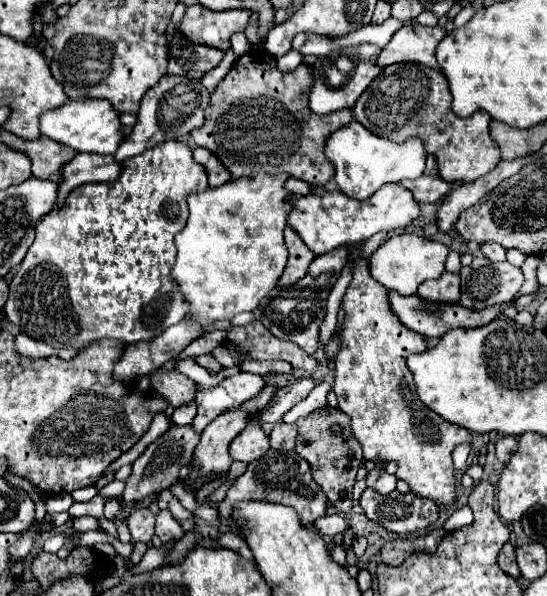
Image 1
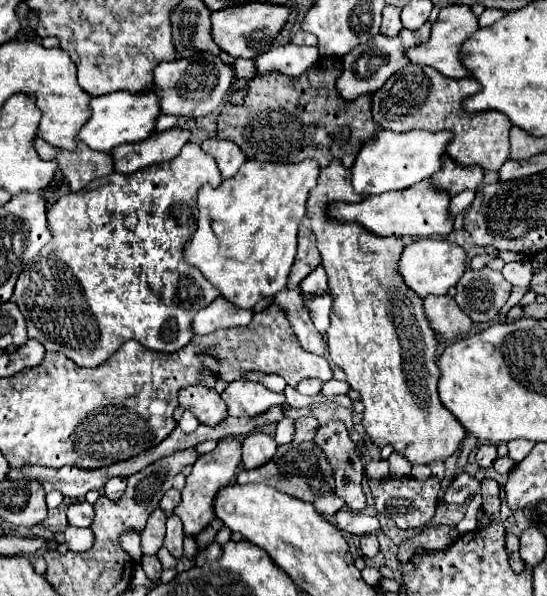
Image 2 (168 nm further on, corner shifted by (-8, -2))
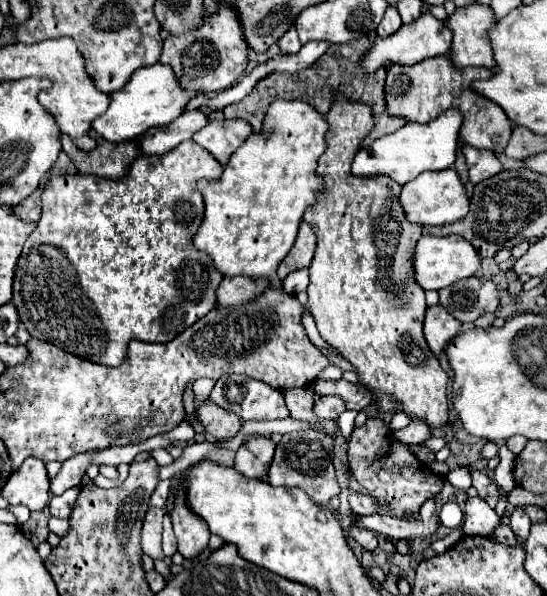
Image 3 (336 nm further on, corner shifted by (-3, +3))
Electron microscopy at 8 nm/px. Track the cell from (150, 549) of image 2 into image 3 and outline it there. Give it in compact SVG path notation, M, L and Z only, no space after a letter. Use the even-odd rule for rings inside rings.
M149 508L145 520L143 520L143 536L141 536L141 546L143 552L153 558L161 560L163 550L161 550L161 522L163 522L165 512L159 508Z

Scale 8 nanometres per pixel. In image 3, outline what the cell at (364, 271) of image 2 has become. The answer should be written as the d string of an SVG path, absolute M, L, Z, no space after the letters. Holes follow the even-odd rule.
M335 92L335 100L325 118L329 122L329 132L325 136L327 150L319 158L319 174L325 180L325 192L317 193L315 204L303 216L303 220L315 230L317 236L315 256L309 266L309 310L323 340L335 346L343 358L355 366L359 380L375 394L383 414L405 412L407 416L425 420L431 428L439 428L449 422L445 394L449 376L425 342L425 290L419 288L411 276L411 252L421 238L423 224L411 224L407 216L403 216L403 206L399 204L401 184L389 176L371 176L367 180L357 180L351 176L351 160L361 148L361 140L375 124L371 106L347 100Z

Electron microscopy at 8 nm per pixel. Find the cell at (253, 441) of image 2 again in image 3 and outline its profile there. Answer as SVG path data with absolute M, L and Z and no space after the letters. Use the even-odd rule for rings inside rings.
M265 436L249 438L239 450L235 458L235 470L247 478L267 480L267 468L271 466L275 452L275 442Z

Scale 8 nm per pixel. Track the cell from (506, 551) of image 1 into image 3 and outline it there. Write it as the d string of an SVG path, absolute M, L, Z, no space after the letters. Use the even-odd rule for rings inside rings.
M499 524L499 526L491 532L491 538L497 540L497 542L503 542L503 544L509 544L509 546L515 546L515 544L517 544L517 538L515 538L513 530L511 530L507 524Z

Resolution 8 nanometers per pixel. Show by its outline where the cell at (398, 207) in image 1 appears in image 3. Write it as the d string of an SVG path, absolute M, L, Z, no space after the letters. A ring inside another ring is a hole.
M453 168L439 172L423 172L415 180L407 182L401 190L401 204L405 208L407 220L421 224L451 224L469 212L469 196L465 184L459 180Z

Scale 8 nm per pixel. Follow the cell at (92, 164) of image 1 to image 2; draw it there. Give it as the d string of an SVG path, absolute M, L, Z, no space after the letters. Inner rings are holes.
M170 129L156 133L140 143L120 145L110 153L114 159L114 171L122 175L132 175L148 165L168 161L180 153L180 149L184 147L184 143L188 143L188 139L190 139L188 131Z

